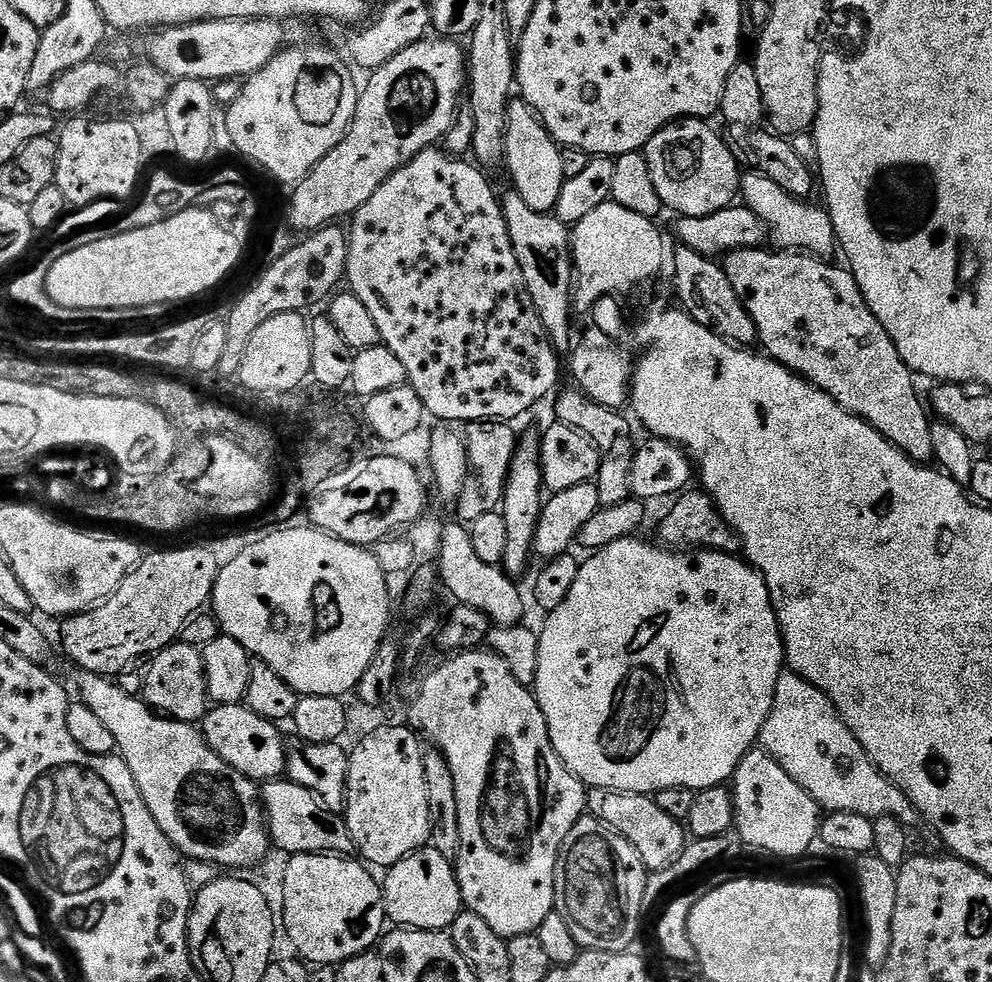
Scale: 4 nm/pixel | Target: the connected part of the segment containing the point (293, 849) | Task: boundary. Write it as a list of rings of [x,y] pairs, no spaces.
[[[277,778],[267,781],[262,788],[264,815],[268,821],[268,835],[287,854],[352,854],[356,843],[341,813],[330,810],[318,794],[298,786],[293,780]]]

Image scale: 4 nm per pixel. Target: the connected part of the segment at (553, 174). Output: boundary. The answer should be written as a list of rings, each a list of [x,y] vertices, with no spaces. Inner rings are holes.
[[[513,99],[508,105],[504,164],[512,175],[511,187],[520,195],[522,202],[530,206],[530,210],[551,213],[555,209],[566,179],[563,154],[561,145],[548,133],[534,109],[523,99]]]

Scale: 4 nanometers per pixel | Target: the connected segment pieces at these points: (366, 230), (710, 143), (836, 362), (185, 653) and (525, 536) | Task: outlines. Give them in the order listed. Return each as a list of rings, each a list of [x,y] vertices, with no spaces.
[[[436,146],[427,148],[425,152],[406,162],[406,166],[390,174],[390,178],[386,178],[386,182],[382,182],[382,186],[378,186],[378,190],[370,194],[370,202],[362,205],[351,217],[352,228],[347,229],[346,284],[355,296],[362,298],[366,310],[370,310],[384,347],[397,356],[402,366],[406,366],[410,386],[422,398],[424,411],[429,417],[437,416],[440,419],[437,421],[440,422],[512,422],[515,421],[515,416],[530,411],[539,400],[546,399],[548,395],[551,397],[557,391],[561,357],[546,334],[546,326],[542,326],[542,318],[538,318],[538,310],[534,310],[530,290],[526,290],[526,278],[522,278],[522,266],[518,266],[518,257],[514,255],[514,246],[506,230],[506,218],[498,192],[496,196],[491,182],[484,177],[487,175],[475,163],[467,164],[464,160],[455,160],[454,157],[439,152],[440,150]]]
[[[685,118],[667,124],[648,145],[643,154],[654,178],[654,190],[662,198],[665,209],[677,217],[702,218],[737,203],[742,192],[742,164],[728,149],[725,137],[700,118]]]
[[[743,248],[737,252],[729,252],[722,260],[724,273],[730,278],[730,286],[734,286],[734,294],[738,294],[738,298],[746,306],[750,318],[754,318],[759,347],[773,360],[786,366],[797,376],[809,380],[815,388],[822,389],[828,396],[832,396],[834,402],[841,404],[847,412],[862,417],[870,426],[874,426],[874,430],[878,430],[885,436],[895,448],[906,453],[911,460],[917,462],[931,461],[934,456],[934,442],[932,441],[933,421],[928,420],[928,416],[930,417],[929,409],[926,407],[925,401],[923,404],[919,394],[916,393],[915,382],[917,383],[917,381],[914,379],[914,374],[908,369],[906,362],[902,362],[902,354],[898,354],[898,346],[894,346],[894,342],[890,342],[890,334],[886,334],[886,330],[882,330],[882,322],[878,322],[878,318],[874,318],[870,306],[866,306],[866,298],[862,298],[862,290],[856,279],[852,277],[851,271],[844,266],[835,268],[834,265],[828,264],[832,262],[827,259],[817,258],[811,254],[789,254],[784,250],[768,251],[764,248]]]
[[[173,642],[167,648],[155,653],[147,661],[147,664],[148,670],[146,668],[143,673],[142,699],[144,703],[157,713],[174,720],[180,720],[183,724],[195,725],[197,722],[203,721],[204,715],[208,713],[210,707],[203,651],[183,642]]]
[[[528,432],[516,441],[516,453],[508,471],[508,481],[502,493],[502,511],[506,518],[506,558],[502,565],[505,572],[513,578],[528,568],[528,559],[533,559],[536,542],[536,527],[540,525],[540,511],[546,503],[544,475],[540,469],[541,433]]]

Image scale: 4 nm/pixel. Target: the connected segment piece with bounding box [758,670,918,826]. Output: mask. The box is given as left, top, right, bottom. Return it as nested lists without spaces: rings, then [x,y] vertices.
[[[785,670],[780,673],[778,690],[774,690],[774,706],[770,710],[770,718],[766,718],[766,726],[762,726],[758,744],[780,763],[782,770],[786,770],[786,774],[790,774],[790,778],[794,778],[794,782],[798,782],[802,790],[813,796],[821,809],[829,813],[849,812],[873,818],[893,816],[906,826],[912,826],[918,820],[918,813],[908,801],[908,796],[876,769],[875,762],[866,754],[858,738],[854,738],[830,698],[794,671]]]

